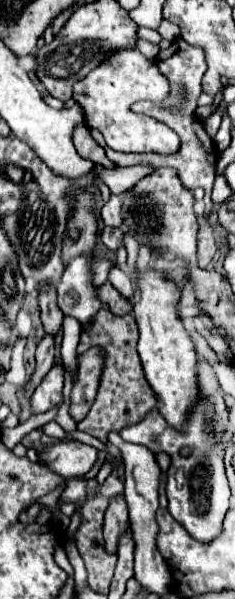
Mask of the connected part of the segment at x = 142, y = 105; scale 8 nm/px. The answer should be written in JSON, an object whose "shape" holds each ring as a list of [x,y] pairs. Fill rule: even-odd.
{"shape":[[[182,39],[174,41],[170,45],[170,49],[162,49],[156,57],[156,65],[160,69],[162,75],[166,75],[170,84],[170,94],[163,104],[157,105],[152,101],[140,101],[134,103],[134,111],[136,113],[143,113],[158,121],[162,121],[164,125],[168,125],[170,129],[174,129],[174,133],[180,137],[180,149],[172,155],[160,155],[160,153],[150,153],[150,155],[126,155],[126,153],[116,153],[106,145],[103,135],[97,130],[91,130],[91,135],[94,140],[104,148],[106,157],[110,161],[114,161],[116,165],[140,165],[140,163],[150,163],[150,165],[158,165],[158,167],[174,167],[182,179],[182,183],[186,185],[186,189],[196,189],[202,187],[206,191],[206,211],[204,217],[210,215],[212,209],[212,201],[210,201],[210,191],[212,191],[212,183],[214,183],[214,169],[216,169],[216,159],[218,159],[218,151],[214,147],[214,141],[208,137],[208,133],[204,131],[202,121],[196,117],[196,101],[202,95],[202,75],[207,70],[206,59],[204,59],[204,51],[184,43]]]}

